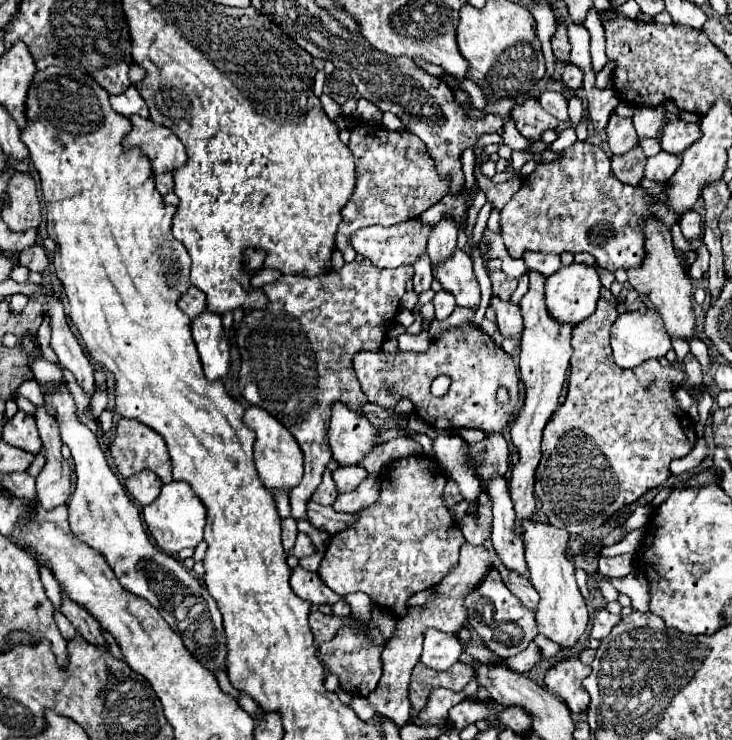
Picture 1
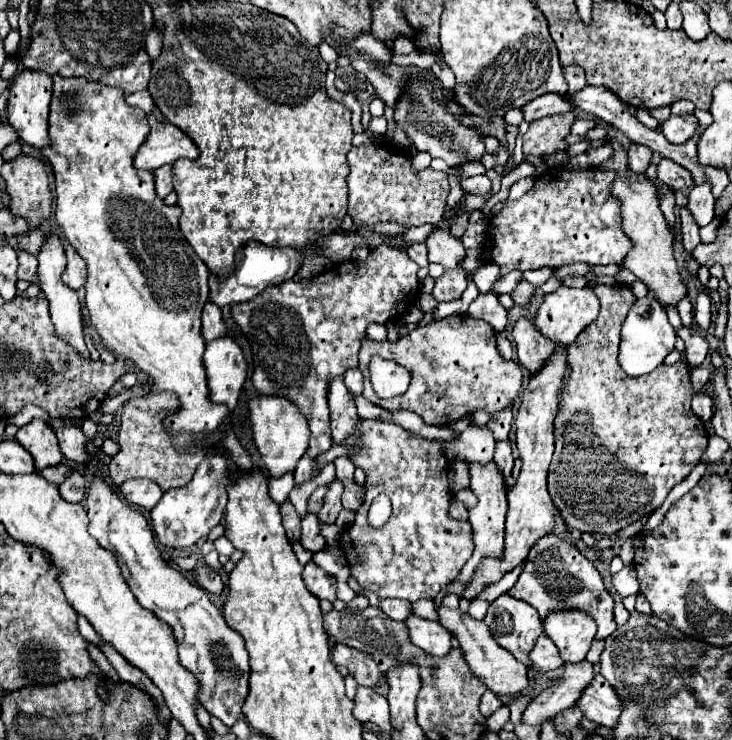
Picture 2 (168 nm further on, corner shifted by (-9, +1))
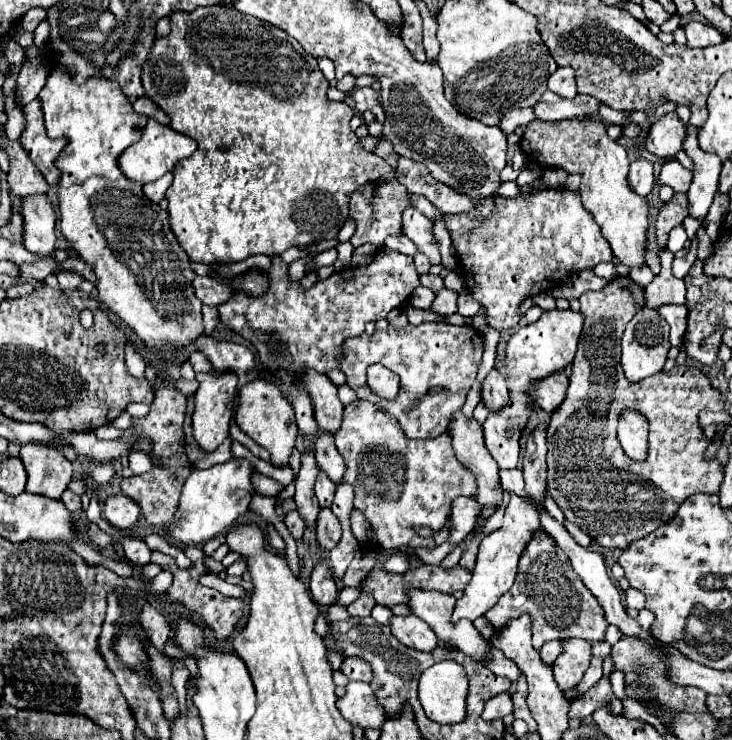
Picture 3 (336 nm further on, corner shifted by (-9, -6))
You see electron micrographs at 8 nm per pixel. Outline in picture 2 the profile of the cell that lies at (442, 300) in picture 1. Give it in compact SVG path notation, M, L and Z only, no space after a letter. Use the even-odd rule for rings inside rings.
M454 268L452 272L444 272L432 290L434 298L438 302L450 302L462 296L462 292L468 286L468 272L462 268Z

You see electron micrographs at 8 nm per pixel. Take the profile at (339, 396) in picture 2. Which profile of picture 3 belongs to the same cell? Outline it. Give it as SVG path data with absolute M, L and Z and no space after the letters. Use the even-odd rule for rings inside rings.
M298 371L298 385L312 395L316 421L322 431L336 433L342 425L342 411L344 405L338 399L338 387L326 377L316 371Z

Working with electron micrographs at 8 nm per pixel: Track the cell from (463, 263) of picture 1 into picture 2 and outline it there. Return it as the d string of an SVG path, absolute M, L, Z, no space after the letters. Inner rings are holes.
M436 228L432 236L426 240L428 248L428 260L438 262L444 266L444 270L452 270L460 266L460 260L464 258L464 246L460 240L452 238L448 234L448 228Z

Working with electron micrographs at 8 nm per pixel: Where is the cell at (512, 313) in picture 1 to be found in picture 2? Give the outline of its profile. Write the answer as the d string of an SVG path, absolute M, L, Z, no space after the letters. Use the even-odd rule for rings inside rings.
M520 318L514 326L514 330L510 332L514 342L516 342L516 354L518 354L518 362L520 366L532 376L536 370L540 370L546 360L554 354L556 346L554 342L546 340L536 328L532 320Z

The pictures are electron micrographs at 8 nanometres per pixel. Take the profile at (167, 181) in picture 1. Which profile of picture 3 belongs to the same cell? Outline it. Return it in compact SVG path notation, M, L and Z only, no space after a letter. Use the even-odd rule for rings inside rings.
M166 173L164 177L160 177L160 179L156 179L156 181L148 183L148 185L144 185L144 195L146 195L150 201L160 203L160 201L164 199L164 195L166 195L170 183L172 183L172 173Z

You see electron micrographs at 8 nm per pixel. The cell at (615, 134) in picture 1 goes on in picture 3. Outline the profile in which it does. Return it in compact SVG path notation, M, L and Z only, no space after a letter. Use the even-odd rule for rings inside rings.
M648 159L632 161L628 181L638 195L648 195L654 185L654 163Z

